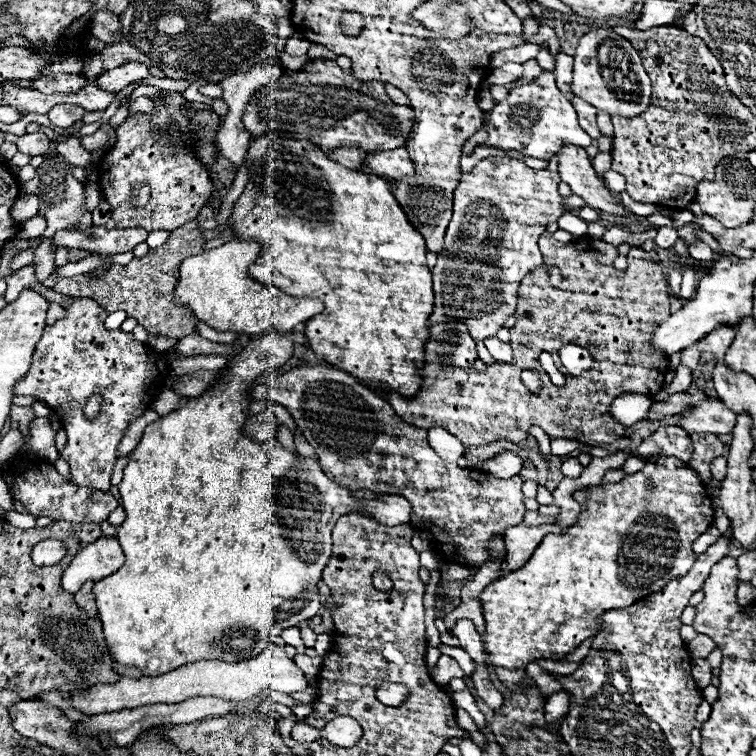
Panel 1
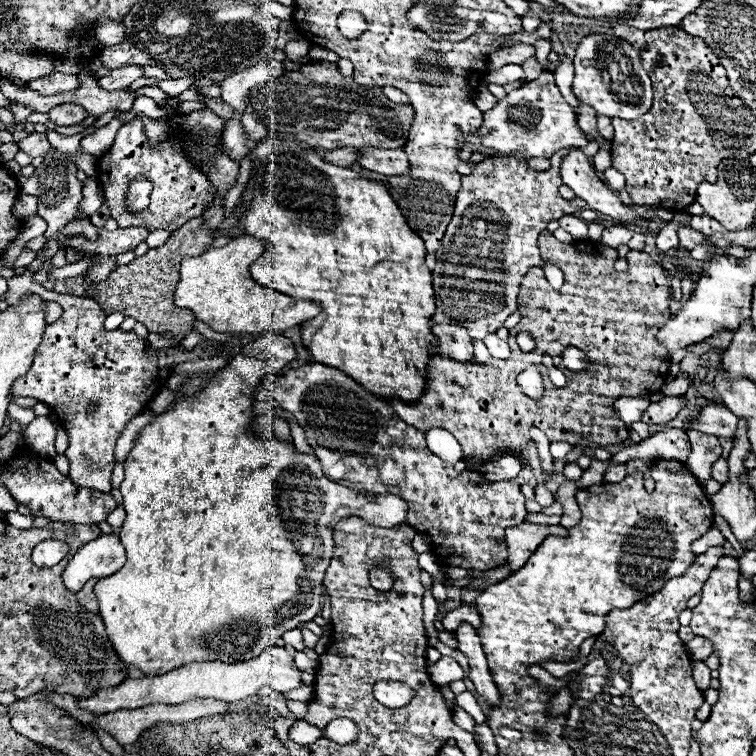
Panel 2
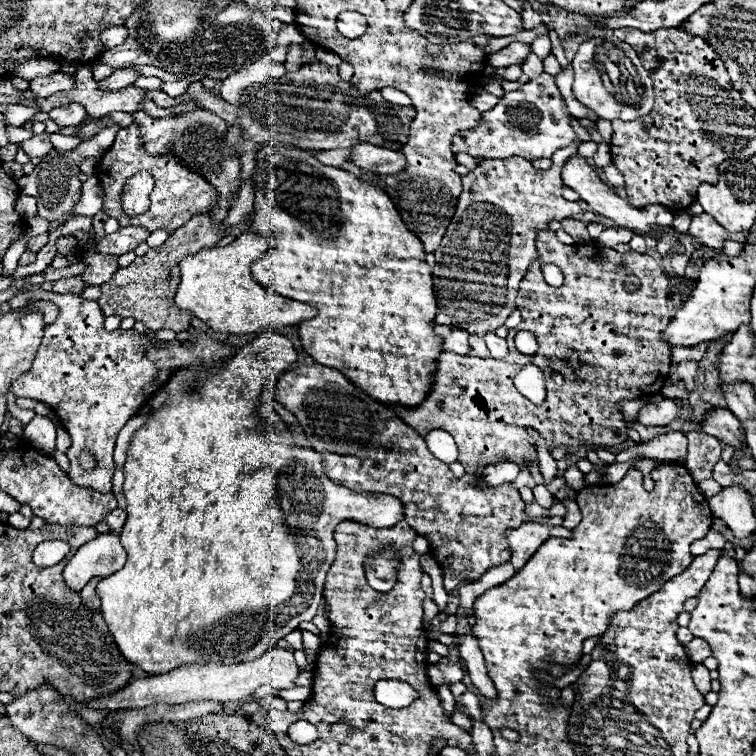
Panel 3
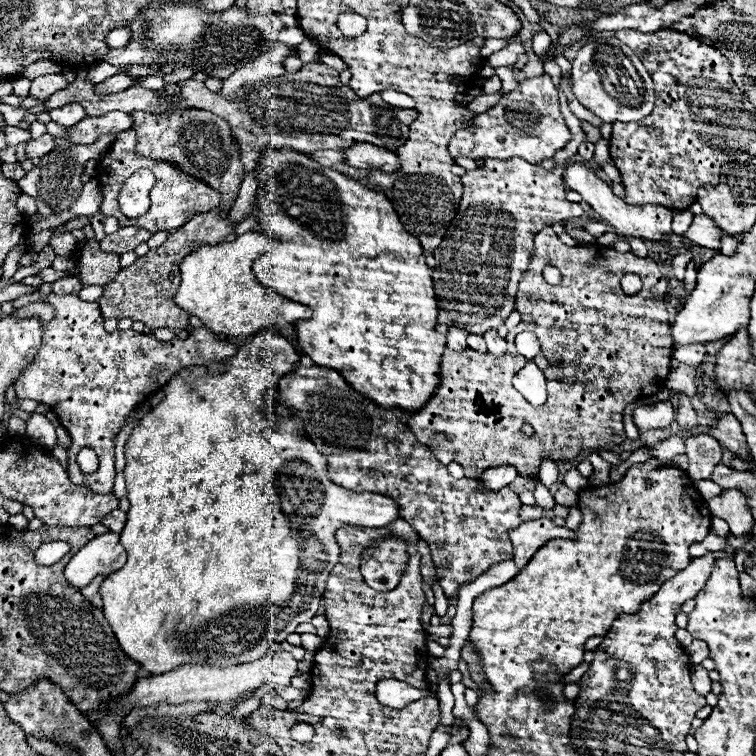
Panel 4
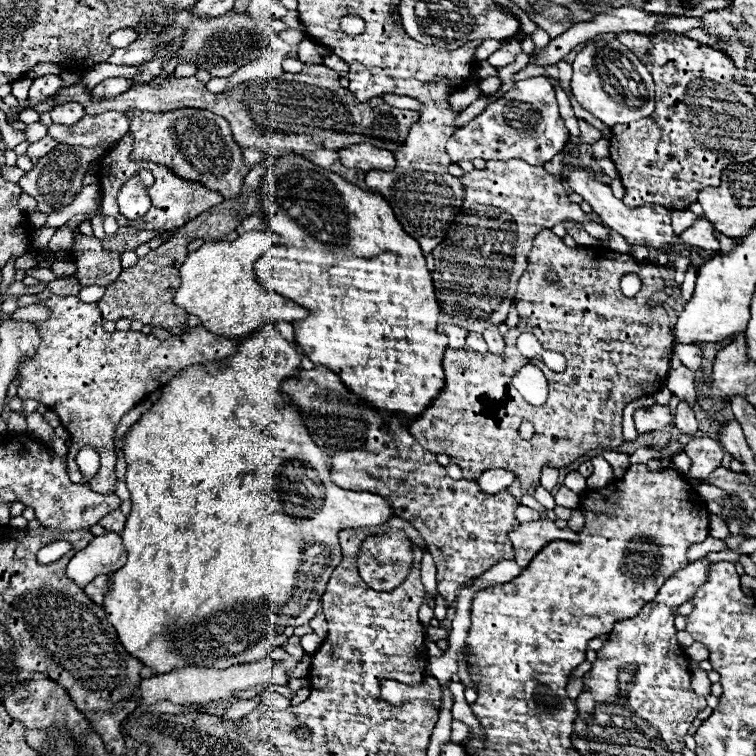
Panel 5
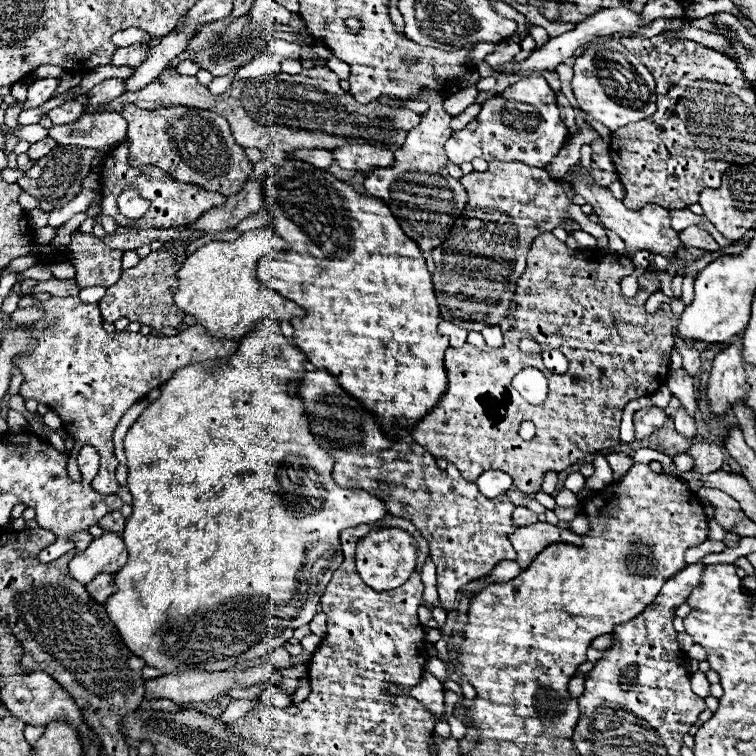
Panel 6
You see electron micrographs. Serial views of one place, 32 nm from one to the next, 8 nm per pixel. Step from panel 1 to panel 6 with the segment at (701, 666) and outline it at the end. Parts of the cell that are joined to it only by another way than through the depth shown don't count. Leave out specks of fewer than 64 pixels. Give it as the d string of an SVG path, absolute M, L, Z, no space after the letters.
M702 672L692 674L692 690L694 690L694 694L700 696L700 698L706 698L706 696L708 696L708 692L710 692L710 682L706 680L706 676L704 676Z

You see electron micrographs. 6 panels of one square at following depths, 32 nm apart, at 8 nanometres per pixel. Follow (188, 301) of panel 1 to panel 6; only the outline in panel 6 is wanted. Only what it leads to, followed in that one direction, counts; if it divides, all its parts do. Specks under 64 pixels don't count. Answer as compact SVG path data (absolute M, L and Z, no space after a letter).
M256 228L244 232L234 242L208 242L200 246L186 258L176 274L176 306L194 316L196 322L216 340L238 340L254 322L266 316L276 316L280 320L302 318L302 308L258 280L258 262L274 250L290 250L290 244L284 242L282 236L272 228Z

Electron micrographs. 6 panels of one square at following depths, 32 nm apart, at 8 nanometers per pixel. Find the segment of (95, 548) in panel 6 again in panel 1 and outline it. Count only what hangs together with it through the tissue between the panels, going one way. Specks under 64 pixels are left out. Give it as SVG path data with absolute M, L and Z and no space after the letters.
M102 536L96 542L82 548L66 568L62 586L66 592L76 594L84 582L102 580L114 574L124 564L124 550L116 536Z

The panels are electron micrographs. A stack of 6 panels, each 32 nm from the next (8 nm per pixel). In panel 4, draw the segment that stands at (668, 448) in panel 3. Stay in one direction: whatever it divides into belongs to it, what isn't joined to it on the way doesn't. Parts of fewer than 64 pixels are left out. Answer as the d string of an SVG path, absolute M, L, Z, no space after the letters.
M670 436L662 444L648 446L648 450L658 458L658 460L672 460L678 454L684 454L684 442L678 436Z

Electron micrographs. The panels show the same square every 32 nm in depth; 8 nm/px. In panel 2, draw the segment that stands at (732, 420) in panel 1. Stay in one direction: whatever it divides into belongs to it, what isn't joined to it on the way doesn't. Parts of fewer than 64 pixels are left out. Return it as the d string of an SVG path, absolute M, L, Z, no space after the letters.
M708 404L702 408L698 418L688 420L690 430L698 430L704 434L712 434L718 438L736 438L736 428L738 428L738 418L720 404Z

